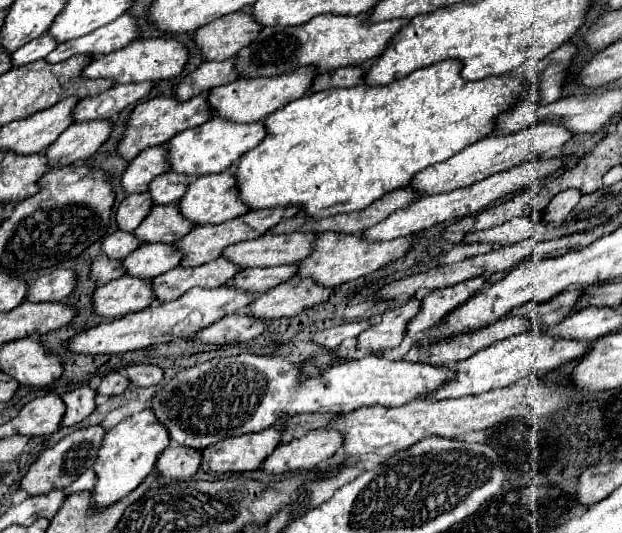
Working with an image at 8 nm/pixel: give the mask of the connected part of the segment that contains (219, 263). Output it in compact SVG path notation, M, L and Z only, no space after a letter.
M218 258L214 262L202 266L176 266L152 280L152 290L156 292L158 302L168 302L180 298L190 288L220 288L228 284L238 272L244 268L232 264L226 258Z

